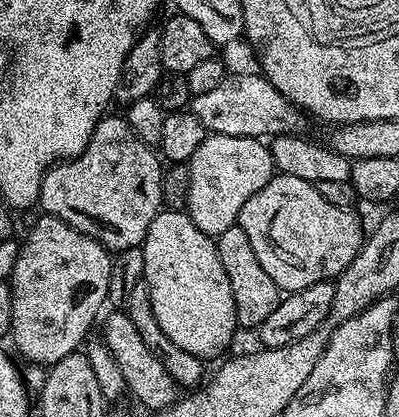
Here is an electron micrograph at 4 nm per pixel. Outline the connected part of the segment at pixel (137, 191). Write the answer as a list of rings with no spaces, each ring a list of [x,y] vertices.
[[[110,113],[96,125],[88,145],[75,159],[56,163],[46,172],[40,185],[38,203],[45,214],[55,215],[60,221],[72,225],[72,229],[100,241],[107,251],[127,251],[129,247],[141,247],[152,221],[163,210],[163,172],[164,163],[159,152],[151,144],[140,141],[121,114]]]

